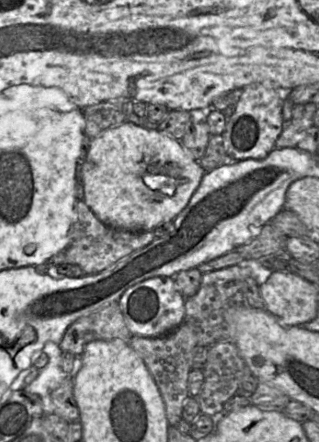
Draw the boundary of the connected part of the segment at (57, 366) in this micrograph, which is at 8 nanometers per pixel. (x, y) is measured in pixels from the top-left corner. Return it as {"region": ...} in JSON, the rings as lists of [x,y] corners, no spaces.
{"region":[[[47,342],[43,348],[43,351],[48,356],[48,362],[43,368],[40,369],[38,377],[31,384],[25,386],[24,390],[29,393],[38,395],[41,399],[47,402],[48,408],[48,398],[50,398],[51,393],[53,392],[53,390],[59,387],[61,382],[68,375],[61,368],[61,356],[63,352],[58,346],[58,344],[54,342]]]}

